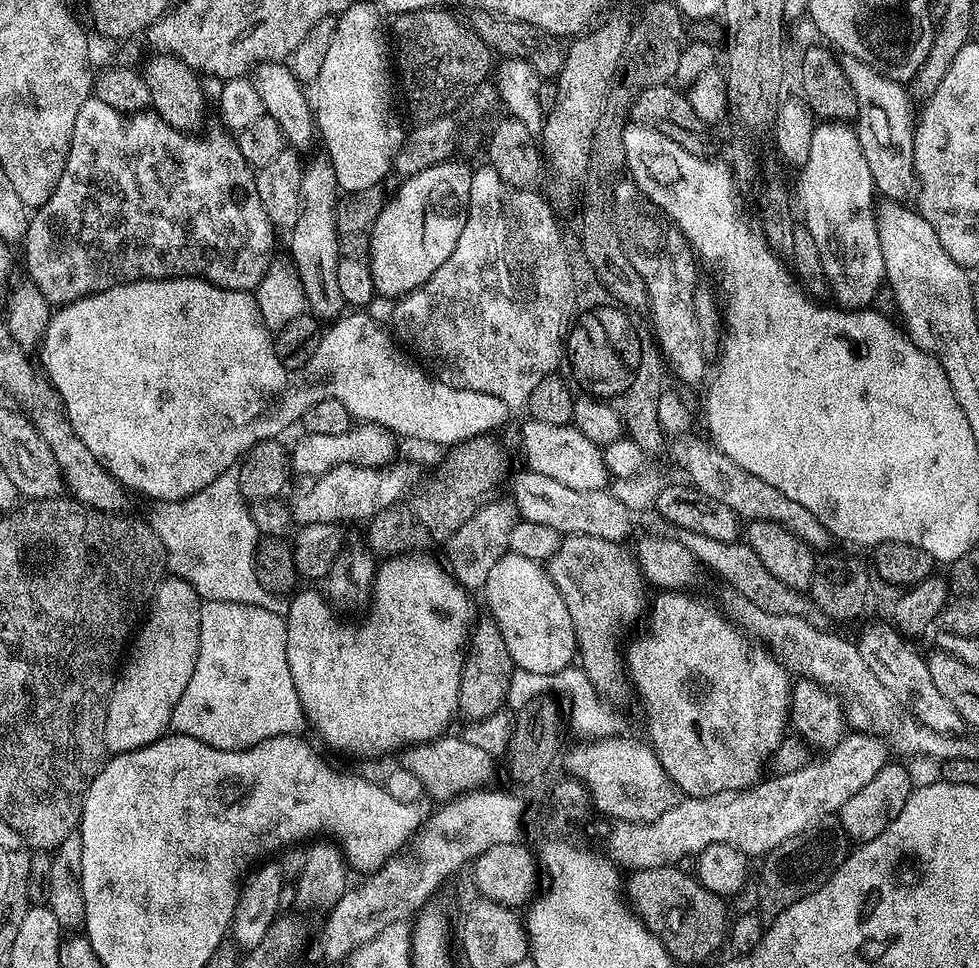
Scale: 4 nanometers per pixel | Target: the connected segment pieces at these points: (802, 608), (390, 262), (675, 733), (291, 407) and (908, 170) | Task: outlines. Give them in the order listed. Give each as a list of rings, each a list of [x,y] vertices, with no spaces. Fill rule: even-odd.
[[[680,532],[679,540],[696,555],[697,561],[704,563],[714,572],[717,572],[744,602],[758,606],[758,610],[766,610],[770,614],[788,614],[803,616],[810,607],[809,601],[803,600],[801,589],[791,588],[779,578],[774,578],[766,566],[762,566],[762,558],[754,554],[754,550],[739,539],[730,542],[718,542],[718,538],[706,538],[706,534]]]
[[[460,158],[444,160],[438,166],[430,166],[430,170],[422,170],[418,174],[407,177],[396,194],[385,203],[384,209],[372,223],[370,229],[371,253],[370,263],[377,293],[381,297],[399,298],[407,296],[418,286],[422,286],[454,254],[454,246],[458,246],[458,234],[462,234],[462,226],[466,226],[468,203],[470,202],[470,182],[473,169],[467,168]]]
[[[660,590],[655,593],[657,596],[650,600],[650,611],[647,613],[648,616],[648,629],[645,630],[644,633],[641,634],[640,637],[637,638],[636,641],[633,642],[632,645],[628,648],[628,668],[626,664],[626,676],[628,672],[628,676],[632,679],[632,684],[636,687],[636,696],[640,699],[640,704],[644,707],[644,716],[648,719],[648,737],[646,737],[647,743],[650,745],[653,752],[656,753],[656,757],[658,758],[658,762],[662,762],[662,766],[666,770],[666,774],[670,777],[672,781],[676,783],[680,787],[681,793],[685,797],[690,796],[713,796],[714,794],[718,794],[719,792],[741,792],[743,788],[750,788],[753,784],[757,783],[761,779],[762,773],[760,773],[765,769],[767,760],[772,757],[774,754],[774,750],[778,750],[778,746],[782,741],[784,741],[786,735],[786,729],[790,724],[790,697],[792,694],[792,686],[793,681],[791,679],[788,680],[788,676],[790,677],[789,669],[785,668],[783,664],[780,663],[779,659],[759,639],[753,638],[743,627],[738,626],[735,628],[734,625],[731,624],[730,621],[727,620],[726,617],[723,616],[722,613],[719,612],[718,609],[715,608],[712,604],[707,604],[704,600],[699,600],[696,596],[691,596],[688,593],[688,590]]]
[[[139,280],[119,284],[110,290],[92,292],[80,300],[61,304],[48,319],[43,339],[38,345],[39,352],[39,367],[43,375],[45,372],[49,382],[56,387],[62,411],[72,424],[72,429],[83,435],[86,448],[94,454],[94,458],[98,458],[98,462],[102,462],[106,471],[118,478],[120,484],[133,493],[141,492],[142,495],[149,496],[152,502],[185,500],[198,494],[198,490],[206,490],[206,486],[216,481],[218,474],[233,471],[238,461],[247,456],[255,444],[263,440],[277,439],[281,435],[279,432],[286,431],[291,424],[299,425],[310,406],[318,406],[318,401],[312,398],[309,364],[291,370],[284,365],[283,359],[276,353],[273,333],[269,332],[262,322],[255,295],[252,292],[235,292],[229,288],[220,288],[209,280]]]
[[[853,56],[842,60],[846,78],[854,86],[858,98],[858,114],[855,125],[856,137],[860,139],[862,154],[866,154],[866,166],[870,166],[870,178],[877,193],[888,202],[908,202],[917,195],[918,181],[914,166],[914,138],[917,117],[912,117],[912,100],[903,83],[885,76],[879,68],[862,62]]]

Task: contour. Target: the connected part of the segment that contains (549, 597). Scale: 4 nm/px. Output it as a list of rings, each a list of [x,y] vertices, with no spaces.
[[[508,552],[498,562],[494,562],[494,570],[490,570],[490,578],[486,578],[482,595],[492,611],[489,612],[491,619],[495,620],[502,630],[502,638],[506,638],[512,663],[519,671],[529,672],[537,678],[554,676],[577,659],[576,631],[570,618],[570,610],[566,610],[566,602],[562,602],[558,586],[554,586],[554,582],[548,577],[547,567],[541,561],[522,558],[518,554]]]

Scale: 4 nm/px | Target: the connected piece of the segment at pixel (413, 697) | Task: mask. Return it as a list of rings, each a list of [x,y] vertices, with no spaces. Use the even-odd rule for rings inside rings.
[[[382,564],[370,602],[372,614],[357,632],[343,628],[336,621],[337,613],[320,592],[321,597],[316,592],[300,590],[288,600],[284,625],[290,678],[294,678],[302,702],[308,700],[308,691],[328,691],[328,705],[321,712],[310,702],[304,704],[305,717],[316,723],[326,743],[336,748],[395,753],[410,743],[436,740],[449,731],[448,723],[458,716],[460,707],[460,675],[474,615],[468,597],[471,595],[441,565],[440,568],[436,564]],[[347,688],[356,688],[356,693],[344,700],[343,692]]]

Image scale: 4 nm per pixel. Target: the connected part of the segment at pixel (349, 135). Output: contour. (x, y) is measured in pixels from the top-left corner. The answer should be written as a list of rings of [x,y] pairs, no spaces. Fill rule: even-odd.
[[[353,2],[345,12],[339,13],[330,50],[323,59],[322,70],[314,83],[318,136],[322,144],[324,140],[324,148],[328,151],[325,153],[327,159],[332,161],[341,193],[377,187],[381,183],[380,179],[393,171],[396,152],[406,135],[405,129],[400,129],[399,122],[392,120],[392,112],[388,109],[390,56],[384,53],[386,28],[380,25],[381,13],[371,3],[368,4]]]

